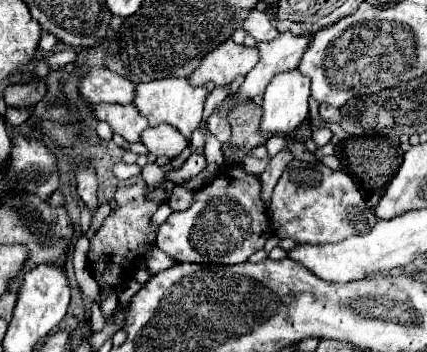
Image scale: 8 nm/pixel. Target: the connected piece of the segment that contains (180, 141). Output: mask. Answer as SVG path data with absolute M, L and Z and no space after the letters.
M157 125L157 127L149 127L143 133L141 143L149 149L149 153L153 153L155 157L165 155L167 159L173 159L175 155L179 155L185 147L187 147L187 139L183 135L179 135L179 131L175 131L175 127L167 127L167 125Z

